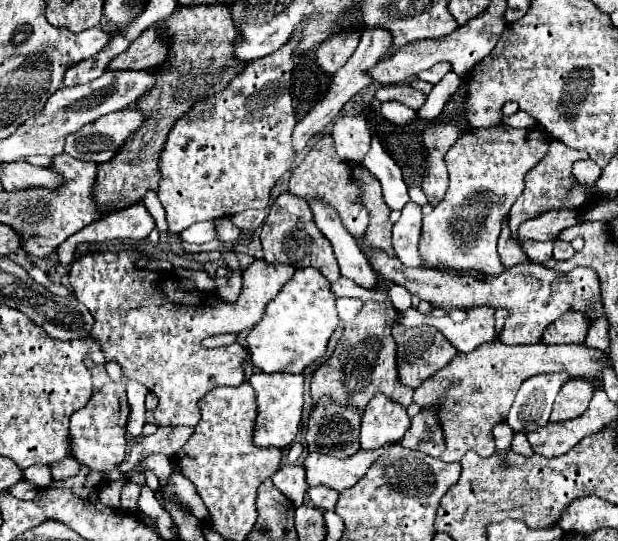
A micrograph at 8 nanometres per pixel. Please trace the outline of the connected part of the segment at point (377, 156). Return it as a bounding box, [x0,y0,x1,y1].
[362,126,408,210]

